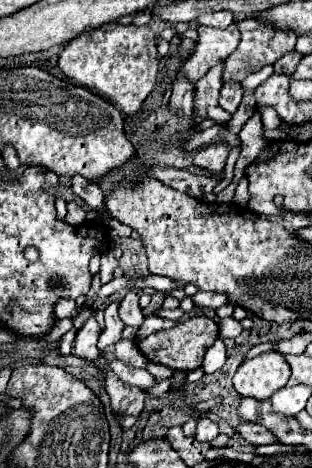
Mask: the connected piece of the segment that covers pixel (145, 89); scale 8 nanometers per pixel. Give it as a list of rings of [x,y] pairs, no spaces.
[[[109,24],[73,38],[59,54],[59,68],[67,78],[117,104],[125,114],[135,114],[155,86],[157,42],[149,26]]]

